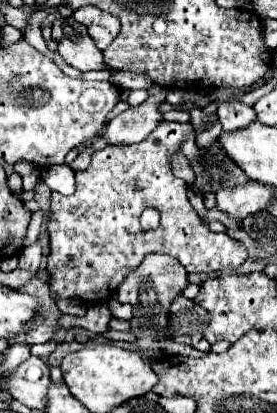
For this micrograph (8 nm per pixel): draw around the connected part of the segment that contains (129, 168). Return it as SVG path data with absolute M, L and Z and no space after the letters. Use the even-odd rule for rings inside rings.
M159 121L159 125L149 133L147 139L129 147L111 147L107 145L101 151L95 151L91 165L85 171L77 171L77 189L73 195L65 197L51 193L51 219L49 219L49 275L51 275L51 293L63 299L83 297L85 303L109 301L125 279L129 269L135 269L147 253L167 253L173 255L187 273L211 273L211 271L235 271L245 259L247 249L241 241L229 237L227 233L211 233L201 221L195 209L189 203L187 189L189 185L183 179L177 179L171 171L171 159L181 151L187 135L193 133L191 123L173 123ZM145 207L153 207L161 213L161 223L155 231L141 231L139 215Z

